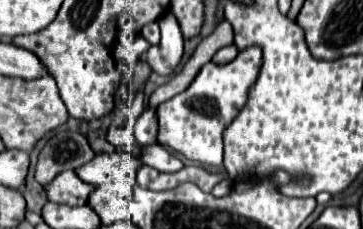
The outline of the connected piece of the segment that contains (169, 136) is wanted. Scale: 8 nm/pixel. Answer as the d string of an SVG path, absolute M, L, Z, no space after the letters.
M251 46L239 52L239 56L229 64L223 64L223 66L215 66L213 62L205 64L185 92L159 104L157 142L183 154L187 160L209 164L209 166L223 166L223 142L221 142L223 128L243 108L247 100L247 90L257 80L259 68L261 68L259 46Z

